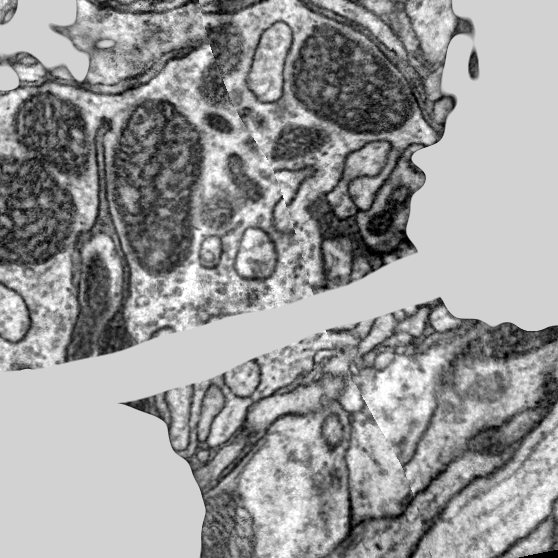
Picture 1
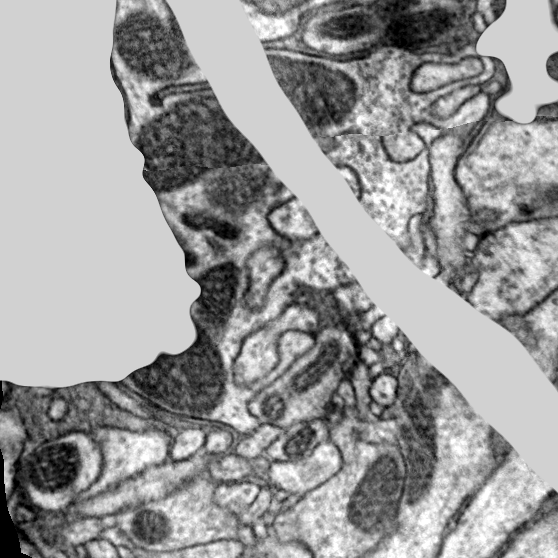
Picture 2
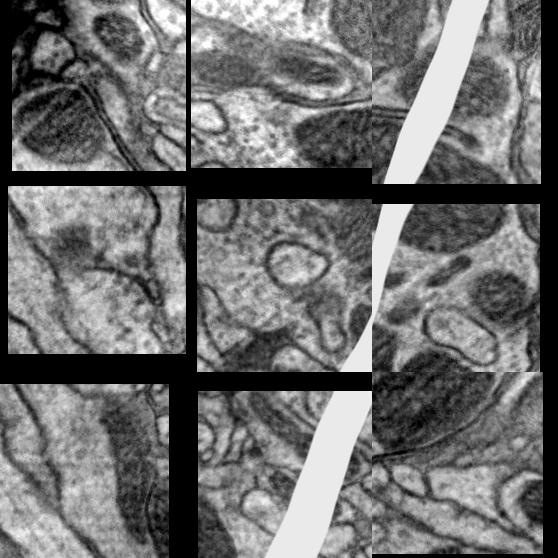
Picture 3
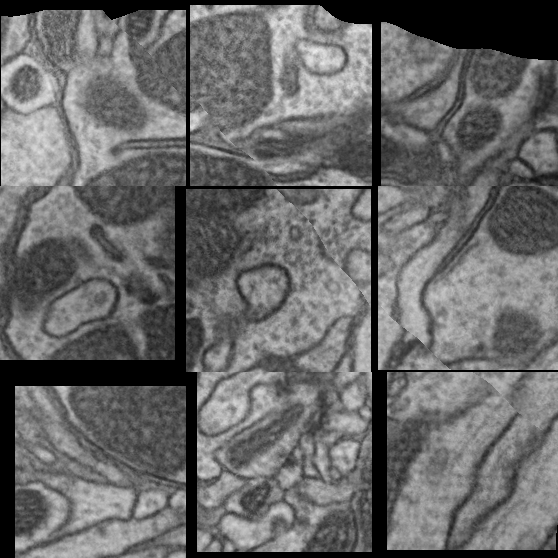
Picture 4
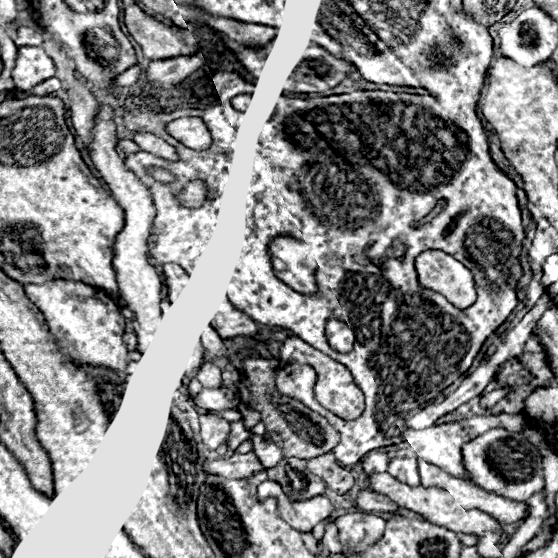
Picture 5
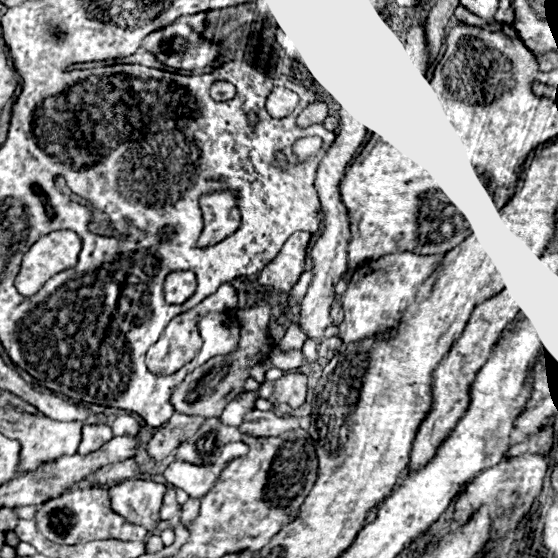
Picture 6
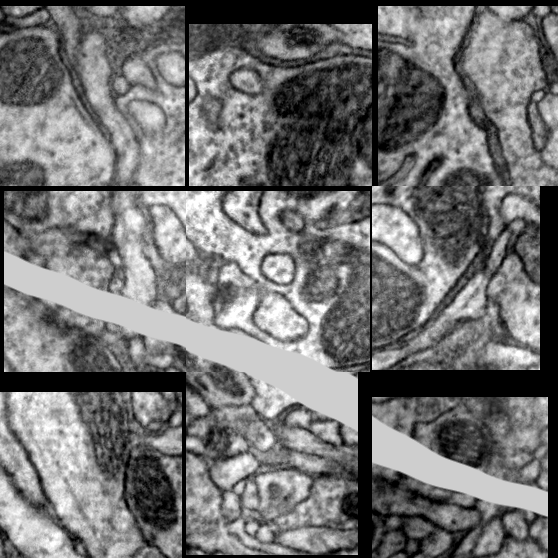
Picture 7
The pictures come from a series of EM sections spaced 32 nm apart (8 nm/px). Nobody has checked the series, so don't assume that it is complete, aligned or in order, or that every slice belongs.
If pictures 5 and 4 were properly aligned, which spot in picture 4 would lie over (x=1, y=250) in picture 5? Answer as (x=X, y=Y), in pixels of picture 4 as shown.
(x=538, y=337)

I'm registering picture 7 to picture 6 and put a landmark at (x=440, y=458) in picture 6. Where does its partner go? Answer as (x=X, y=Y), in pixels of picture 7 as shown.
(x=10, y=488)

